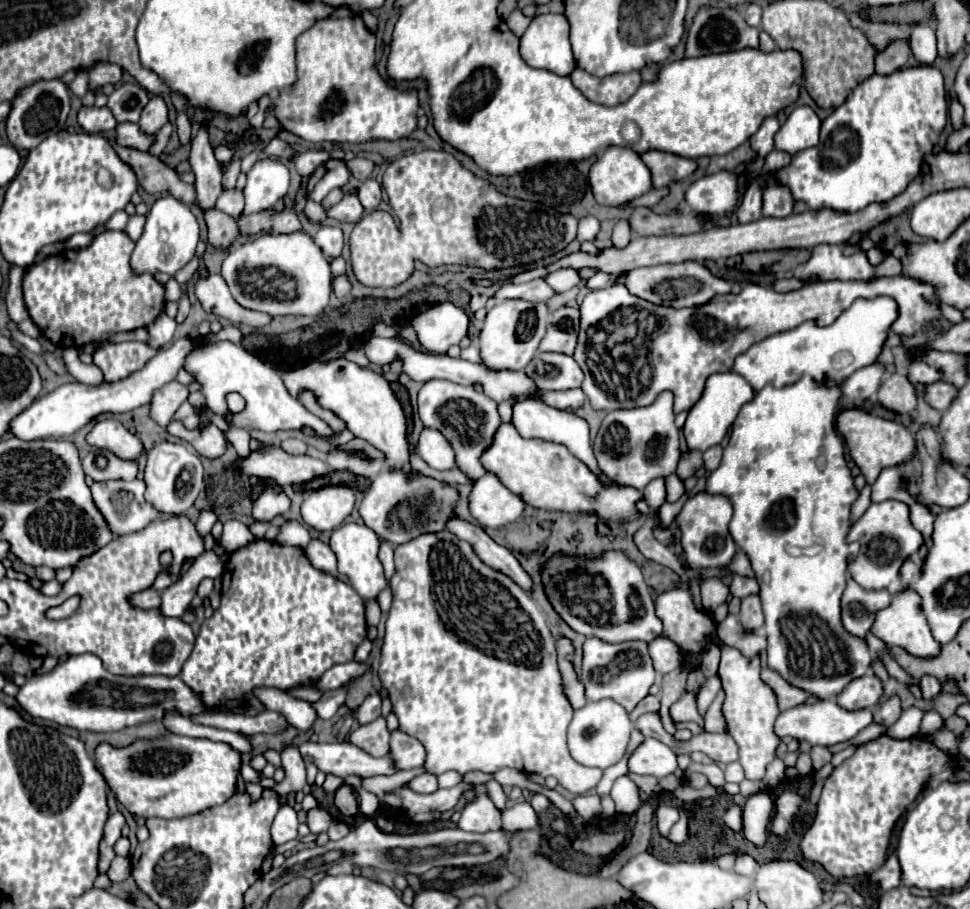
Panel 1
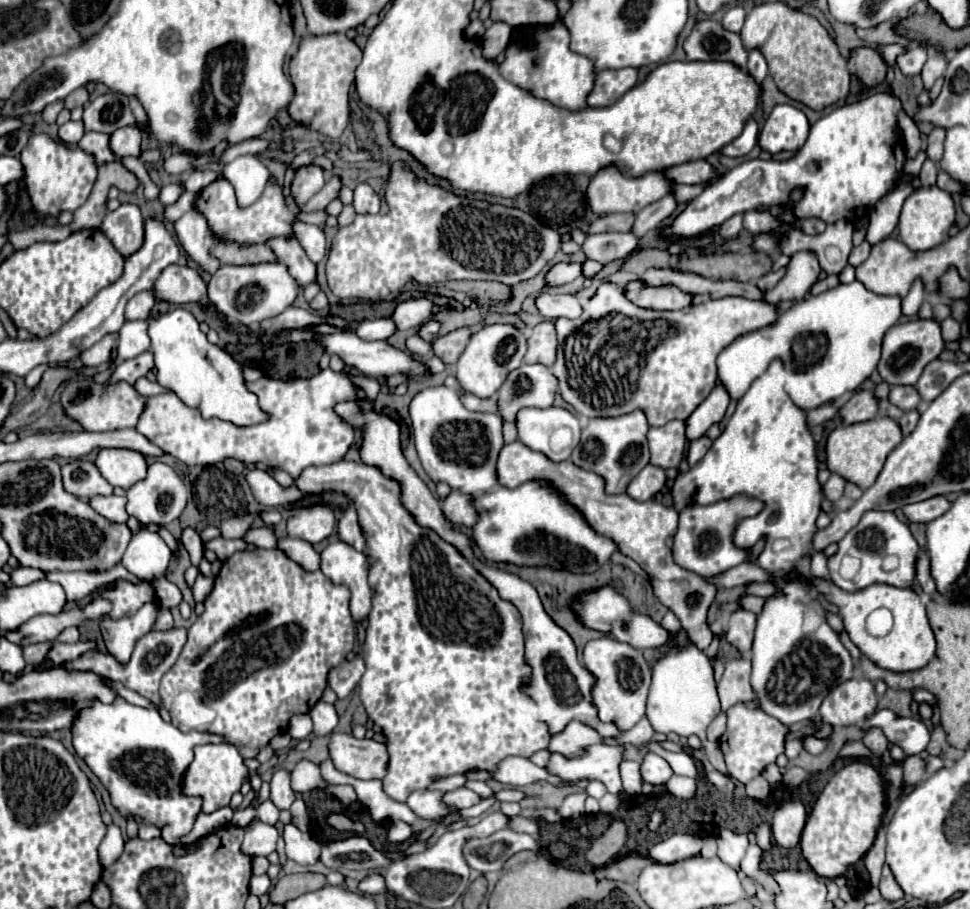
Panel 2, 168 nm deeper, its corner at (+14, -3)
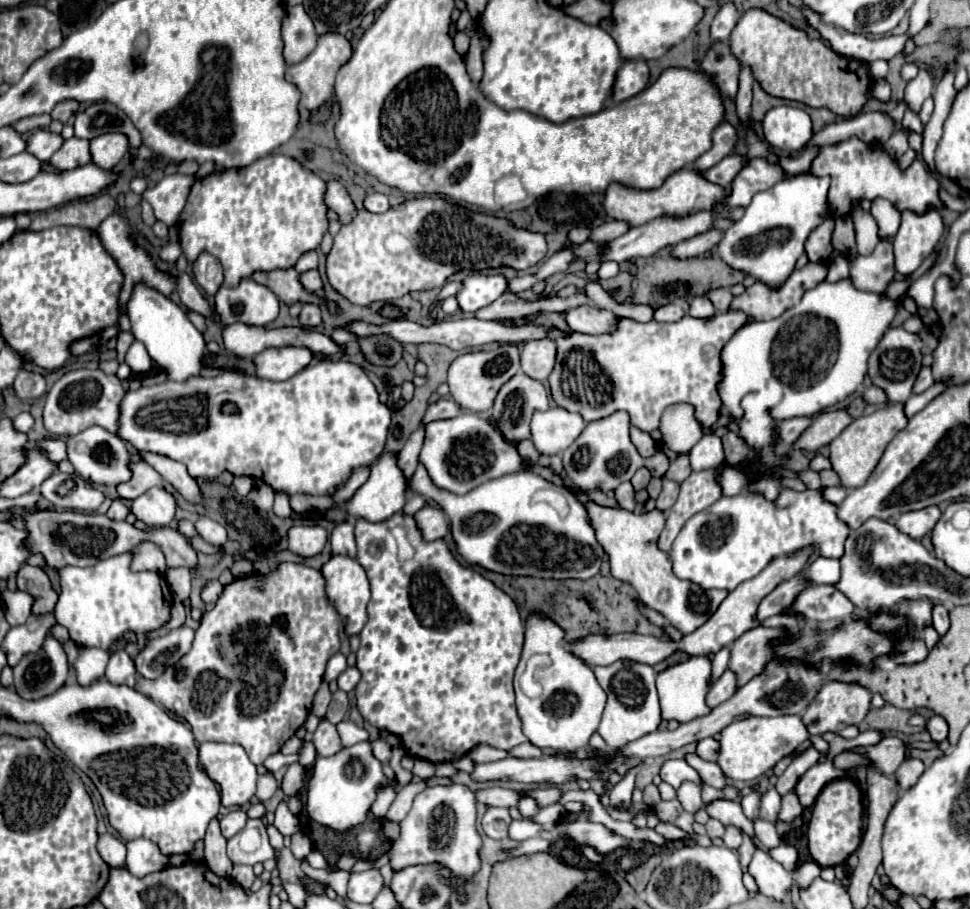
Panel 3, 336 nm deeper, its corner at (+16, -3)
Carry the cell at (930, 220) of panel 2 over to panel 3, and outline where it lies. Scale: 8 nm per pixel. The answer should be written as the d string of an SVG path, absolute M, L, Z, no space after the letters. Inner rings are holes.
M928 208L924 214L902 212L900 230L892 240L896 270L900 274L912 274L936 248L942 234L944 222L938 208Z

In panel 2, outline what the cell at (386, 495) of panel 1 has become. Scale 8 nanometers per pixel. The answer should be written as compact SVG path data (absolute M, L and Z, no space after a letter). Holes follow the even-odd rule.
M350 504L350 508L342 514L342 518L338 520L338 540L350 544L356 550L364 550L364 536L358 528L358 516L354 512L354 506Z

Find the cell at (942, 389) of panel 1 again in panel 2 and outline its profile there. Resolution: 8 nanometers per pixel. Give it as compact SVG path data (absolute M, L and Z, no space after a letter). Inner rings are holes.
M890 388L888 400L902 410L914 410L920 404L920 396L914 388Z

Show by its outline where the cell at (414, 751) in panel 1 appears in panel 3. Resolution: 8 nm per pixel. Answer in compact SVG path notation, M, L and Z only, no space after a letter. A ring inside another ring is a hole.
M322 720L318 724L318 728L314 732L314 746L320 756L334 756L336 752L340 752L340 748L344 748L336 726L330 724L328 720Z

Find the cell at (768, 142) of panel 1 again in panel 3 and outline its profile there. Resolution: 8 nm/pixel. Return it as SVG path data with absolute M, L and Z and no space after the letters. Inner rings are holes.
M724 122L724 124L720 124L720 126L714 130L712 142L714 142L712 148L710 148L706 154L702 154L702 156L694 162L694 168L696 168L698 172L704 172L706 168L718 164L724 156L728 156L728 154L734 152L736 142L738 142L738 130L736 130L732 124Z

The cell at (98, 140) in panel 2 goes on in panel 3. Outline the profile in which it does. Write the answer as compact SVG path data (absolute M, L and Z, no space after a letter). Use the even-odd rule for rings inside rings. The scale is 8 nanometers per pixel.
M72 136L62 144L62 148L50 158L50 164L58 170L74 170L92 162L90 154L90 140L80 140Z

